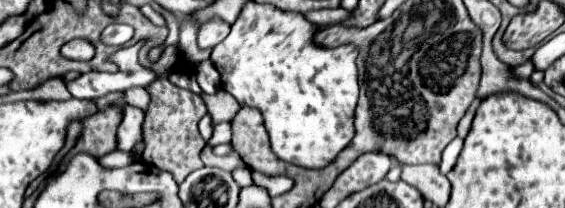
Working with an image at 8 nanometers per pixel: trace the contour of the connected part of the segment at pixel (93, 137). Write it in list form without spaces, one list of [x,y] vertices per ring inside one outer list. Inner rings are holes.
[[[112,104],[108,110],[82,118],[82,134],[76,140],[70,154],[88,152],[94,158],[102,158],[116,150],[116,130],[122,122],[122,106]]]

